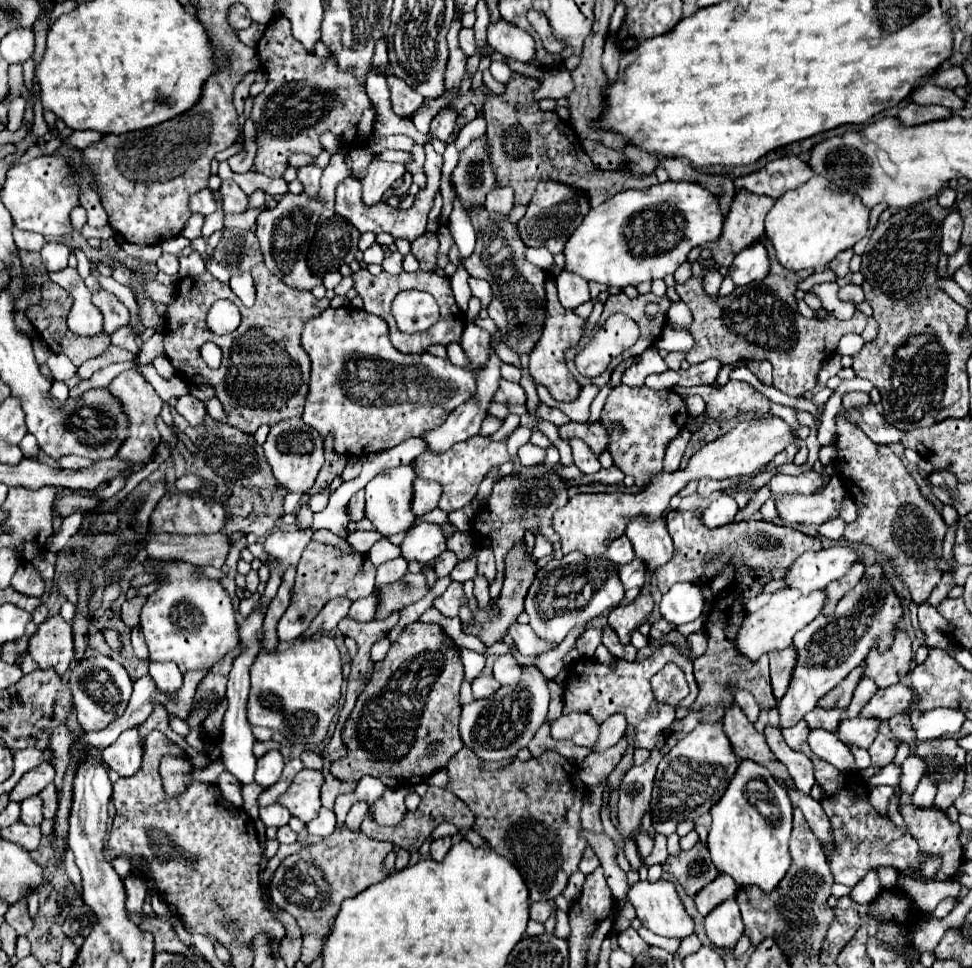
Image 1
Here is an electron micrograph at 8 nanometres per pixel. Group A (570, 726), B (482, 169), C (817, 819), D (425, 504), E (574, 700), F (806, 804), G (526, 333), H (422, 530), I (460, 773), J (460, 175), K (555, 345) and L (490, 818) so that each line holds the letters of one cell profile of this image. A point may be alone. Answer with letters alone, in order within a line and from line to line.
A
B J
C F
D
E
G
H
I L
K

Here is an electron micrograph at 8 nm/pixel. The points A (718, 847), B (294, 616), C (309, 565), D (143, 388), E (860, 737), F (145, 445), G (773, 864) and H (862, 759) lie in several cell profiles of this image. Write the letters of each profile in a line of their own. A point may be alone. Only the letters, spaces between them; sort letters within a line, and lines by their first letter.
A G
B C
D F
E
H

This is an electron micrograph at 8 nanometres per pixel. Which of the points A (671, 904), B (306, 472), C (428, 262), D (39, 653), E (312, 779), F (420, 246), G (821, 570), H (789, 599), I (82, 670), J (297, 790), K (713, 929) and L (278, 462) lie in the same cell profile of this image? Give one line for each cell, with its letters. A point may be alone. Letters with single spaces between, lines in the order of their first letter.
A
B L
C F
D
E J
G
H
I
K

